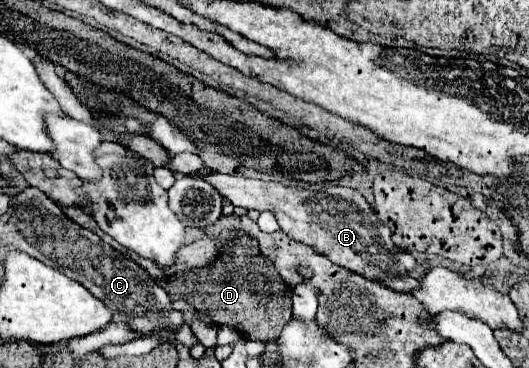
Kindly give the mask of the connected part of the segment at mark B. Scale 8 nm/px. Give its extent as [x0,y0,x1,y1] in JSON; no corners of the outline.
[203,172,415,280]

